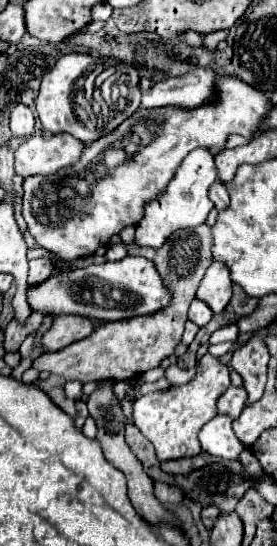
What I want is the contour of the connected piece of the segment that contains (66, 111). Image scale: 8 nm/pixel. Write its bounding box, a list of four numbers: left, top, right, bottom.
[37,54,103,142]

